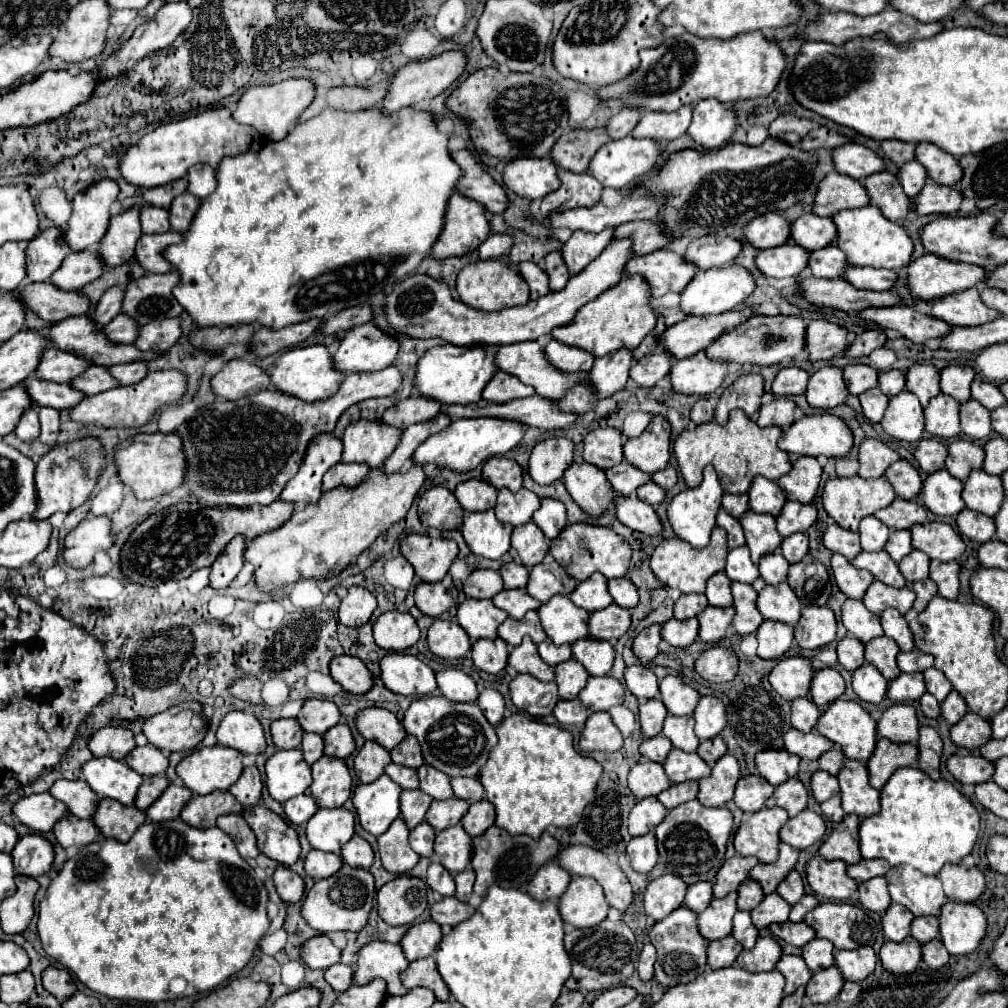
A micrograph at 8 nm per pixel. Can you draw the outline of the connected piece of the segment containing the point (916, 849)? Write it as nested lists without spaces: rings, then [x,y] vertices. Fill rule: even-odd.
[[[917,767],[897,769],[881,789],[881,813],[861,821],[863,859],[887,859],[895,865],[911,865],[923,875],[937,875],[945,863],[961,863],[973,851],[979,835],[979,811],[945,779],[933,781]]]

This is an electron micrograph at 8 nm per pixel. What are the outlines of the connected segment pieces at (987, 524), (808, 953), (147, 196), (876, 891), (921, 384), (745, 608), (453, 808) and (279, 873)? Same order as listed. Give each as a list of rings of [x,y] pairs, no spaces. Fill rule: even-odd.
[[[963,509],[959,513],[957,525],[959,525],[961,535],[965,535],[977,543],[987,543],[995,537],[995,521],[987,515],[981,515],[971,509]]]
[[[813,939],[803,947],[801,957],[809,965],[809,969],[815,973],[815,971],[821,971],[821,969],[827,969],[827,967],[835,965],[833,951],[835,951],[833,943],[823,941],[823,939]]]
[[[177,179],[173,183],[167,183],[165,187],[153,187],[147,189],[143,193],[143,199],[147,205],[153,207],[161,207],[161,209],[169,209],[169,203],[173,201],[173,197],[181,195],[187,189],[187,179]]]
[[[873,877],[865,883],[859,883],[859,901],[867,911],[883,913],[891,905],[885,877]]]
[[[913,365],[907,371],[907,391],[915,393],[923,407],[927,407],[929,399],[939,395],[939,369],[933,365]]]
[[[733,583],[731,585],[733,591],[733,599],[735,599],[735,619],[733,619],[733,627],[739,635],[749,635],[755,633],[757,627],[763,623],[763,615],[757,609],[757,593],[751,585],[745,583]]]
[[[451,797],[447,801],[433,801],[425,815],[425,821],[429,821],[429,825],[433,829],[443,831],[445,827],[459,825],[461,817],[467,813],[467,809],[469,809],[469,803],[465,803],[457,797]]]
[[[277,867],[277,871],[273,873],[273,881],[275,881],[279,897],[285,903],[299,903],[301,901],[303,893],[305,893],[305,883],[295,871],[291,871],[289,867]]]

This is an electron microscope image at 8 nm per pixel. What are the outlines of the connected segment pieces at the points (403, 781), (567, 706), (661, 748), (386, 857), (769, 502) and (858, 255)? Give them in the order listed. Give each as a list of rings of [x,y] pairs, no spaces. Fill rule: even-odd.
[[[389,763],[389,765],[385,767],[385,773],[387,773],[395,783],[399,783],[403,789],[419,789],[419,777],[417,777],[417,771],[415,771],[415,769]]]
[[[571,699],[571,701],[559,701],[555,705],[553,715],[561,725],[583,725],[589,717],[589,711],[579,703],[579,699]]]
[[[657,735],[657,737],[651,737],[651,739],[645,739],[641,743],[641,755],[655,761],[655,763],[665,763],[669,751],[673,749],[671,741],[663,735]]]
[[[401,817],[395,819],[393,827],[379,835],[377,841],[383,867],[395,875],[409,873],[421,859],[409,845],[409,827]]]
[[[757,477],[749,489],[749,505],[755,513],[769,513],[777,517],[785,505],[787,497],[775,481]]]
[[[867,205],[861,209],[845,209],[833,215],[833,223],[837,227],[835,245],[845,251],[847,263],[855,267],[875,267],[875,269],[901,269],[911,263],[913,243],[907,231],[901,225],[885,219],[877,207]]]

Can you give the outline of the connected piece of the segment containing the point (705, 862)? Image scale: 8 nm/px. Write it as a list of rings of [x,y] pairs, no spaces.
[[[697,799],[683,803],[667,813],[663,823],[655,829],[659,859],[673,875],[703,875],[719,869],[725,861],[727,843],[733,835],[733,813],[727,807],[703,807]]]

